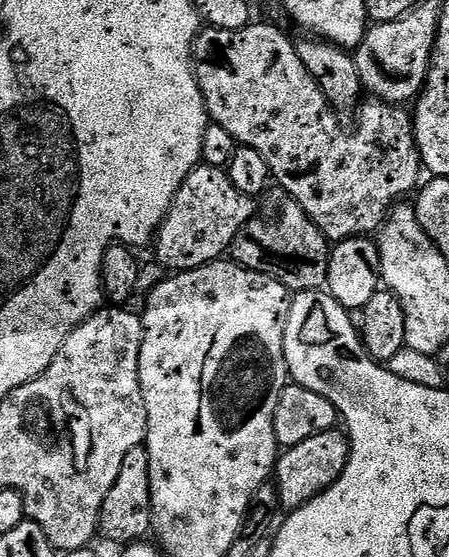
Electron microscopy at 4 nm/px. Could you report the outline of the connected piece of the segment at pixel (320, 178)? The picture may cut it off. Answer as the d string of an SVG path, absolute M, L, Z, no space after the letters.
M252 21L248 27L242 27L236 31L212 27L210 25L204 26L195 38L193 62L195 64L195 76L207 106L210 122L214 126L229 132L235 138L236 144L248 147L249 149L257 149L257 153L261 153L261 157L265 157L265 165L269 165L272 180L278 186L283 187L295 199L297 205L304 210L304 213L308 215L313 225L332 244L342 243L344 239L374 236L382 228L383 224L386 223L387 216L391 214L391 208L400 201L406 200L403 198L411 190L414 192L420 186L419 171L421 172L421 160L419 158L419 146L415 144L415 125L412 112L399 105L380 106L380 111L375 115L375 143L367 143L367 139L363 135L350 135L339 124L340 116L331 108L330 101L319 87L319 80L311 76L309 69L305 69L301 57L297 57L297 49L294 42L290 38L287 40L277 28L270 27L267 23L259 23L259 21Z

